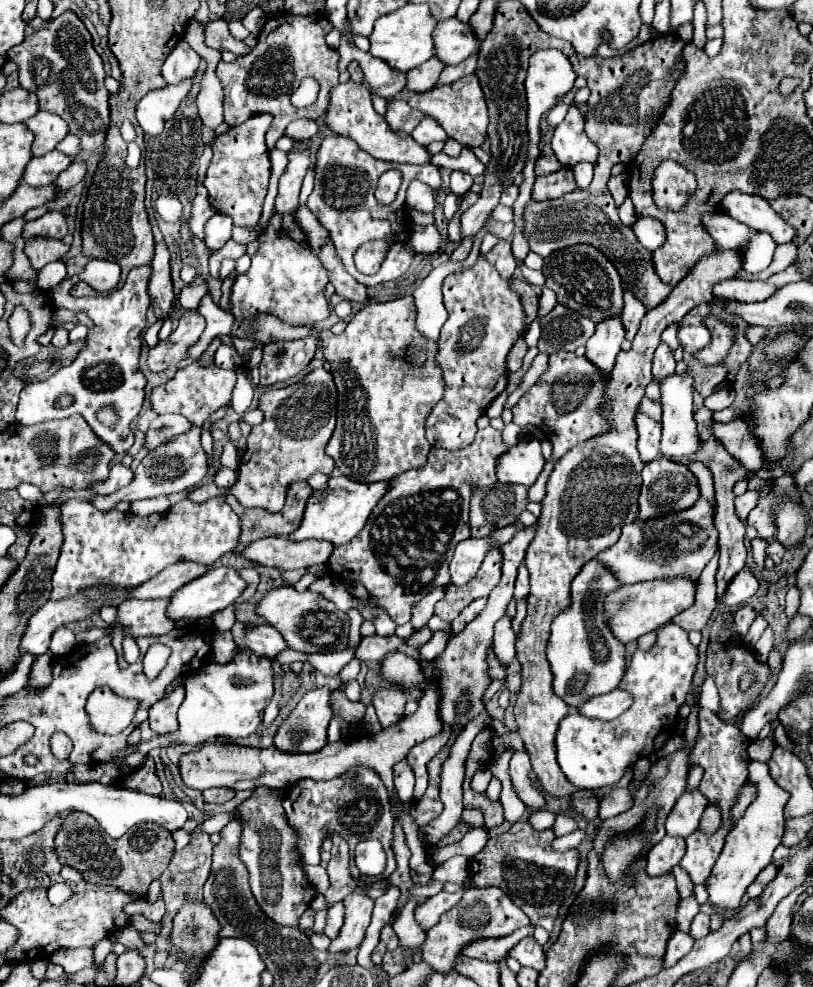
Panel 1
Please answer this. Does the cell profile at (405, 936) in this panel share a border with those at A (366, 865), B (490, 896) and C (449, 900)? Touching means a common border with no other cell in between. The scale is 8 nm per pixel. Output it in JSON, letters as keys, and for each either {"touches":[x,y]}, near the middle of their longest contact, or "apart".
{"A":"apart","B":{"touches":[423,941]},"C":{"touches":[415,919]}}

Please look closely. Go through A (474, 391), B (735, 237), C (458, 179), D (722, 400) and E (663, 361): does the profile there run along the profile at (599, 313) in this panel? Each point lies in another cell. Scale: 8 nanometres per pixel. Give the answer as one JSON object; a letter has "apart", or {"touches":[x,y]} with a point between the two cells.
{"A":"apart","B":"apart","C":"apart","D":"apart","E":"apart"}

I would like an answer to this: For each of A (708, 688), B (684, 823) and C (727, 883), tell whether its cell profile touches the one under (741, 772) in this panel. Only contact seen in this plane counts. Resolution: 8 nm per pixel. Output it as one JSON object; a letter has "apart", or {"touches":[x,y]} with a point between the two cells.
{"A":{"touches":[709,709]},"B":{"touches":[703,796]},"C":{"touches":[748,771]}}

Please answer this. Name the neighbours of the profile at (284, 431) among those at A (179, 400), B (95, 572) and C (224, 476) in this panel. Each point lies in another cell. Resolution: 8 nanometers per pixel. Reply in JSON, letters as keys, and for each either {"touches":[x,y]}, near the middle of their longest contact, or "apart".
{"A":"apart","B":{"touches":[207,499]},"C":{"touches":[222,486]}}

